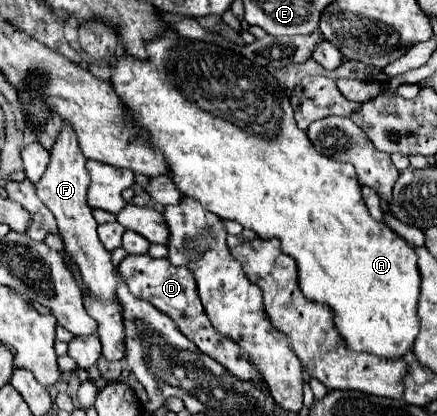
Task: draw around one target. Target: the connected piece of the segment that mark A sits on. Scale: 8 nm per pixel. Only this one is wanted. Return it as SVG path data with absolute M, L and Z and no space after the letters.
M164 32L160 38L148 40L146 42L146 52L148 52L148 60L140 60L134 58L130 54L124 54L120 58L112 60L112 88L118 94L122 106L126 108L126 114L132 118L134 126L140 126L148 132L150 138L150 146L154 146L156 152L160 152L166 162L168 162L168 176L172 178L174 186L178 190L182 190L184 196L192 196L198 202L202 202L202 206L214 214L218 214L224 220L236 220L240 222L244 228L254 230L258 234L258 238L262 240L270 240L276 238L280 240L280 250L288 256L292 256L298 264L298 284L300 290L304 292L304 296L308 300L314 302L322 302L328 304L334 310L334 320L336 320L336 328L338 332L346 338L348 346L352 350L358 352L370 352L376 356L384 356L384 358L396 358L396 356L404 356L406 352L412 350L414 338L418 336L418 316L416 316L416 308L418 308L418 290L420 290L420 274L418 274L418 264L416 264L416 254L414 250L406 244L404 238L400 238L396 232L392 232L384 222L376 222L370 218L366 204L362 200L360 194L360 184L356 180L356 172L352 164L344 164L344 162L336 162L330 160L322 154L316 152L316 148L312 146L312 142L308 140L306 132L300 130L294 122L294 112L292 106L288 102L288 94L280 88L280 84L276 82L276 78L254 66L254 62L250 62L246 56L238 54L232 48L224 48L220 44L214 42L204 42L204 40L188 40L188 38L180 38L174 32Z

